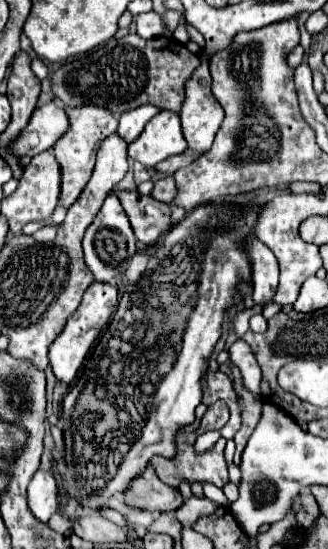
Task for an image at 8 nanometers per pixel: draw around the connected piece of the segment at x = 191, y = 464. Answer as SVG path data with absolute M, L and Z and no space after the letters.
M179 433L175 437L175 449L177 453L171 459L161 455L155 455L151 459L151 465L163 483L177 487L183 477L189 483L211 481L217 487L223 487L229 481L227 461L223 457L225 449L223 437L209 451L197 455L191 451L191 433Z

